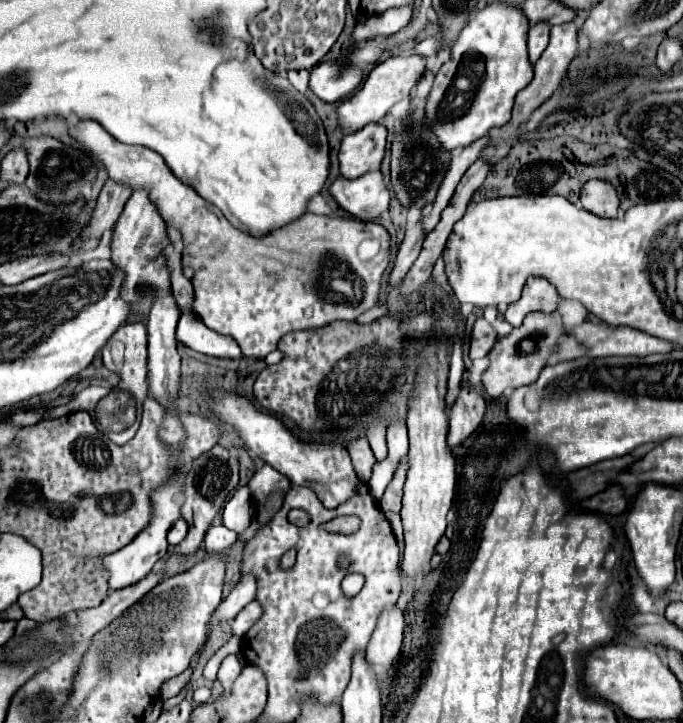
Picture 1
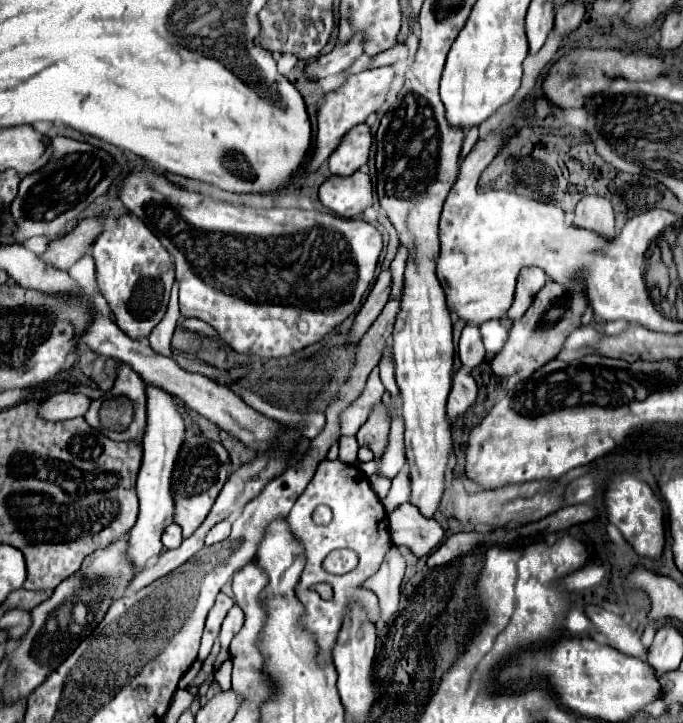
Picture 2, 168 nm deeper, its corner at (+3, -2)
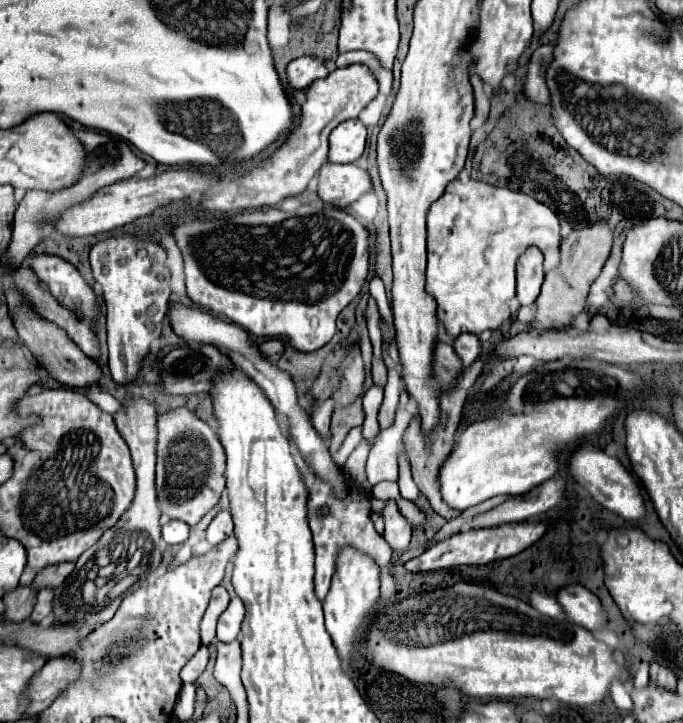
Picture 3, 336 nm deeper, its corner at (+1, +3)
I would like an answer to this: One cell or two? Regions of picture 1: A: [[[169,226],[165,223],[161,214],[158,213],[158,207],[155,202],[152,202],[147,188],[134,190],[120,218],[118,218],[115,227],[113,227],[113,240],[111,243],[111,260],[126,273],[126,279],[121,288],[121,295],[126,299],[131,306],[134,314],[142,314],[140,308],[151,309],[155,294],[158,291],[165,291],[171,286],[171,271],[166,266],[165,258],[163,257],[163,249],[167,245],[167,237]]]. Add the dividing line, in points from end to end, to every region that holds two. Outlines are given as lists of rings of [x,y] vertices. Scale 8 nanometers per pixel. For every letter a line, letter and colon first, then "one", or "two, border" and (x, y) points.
A: one

